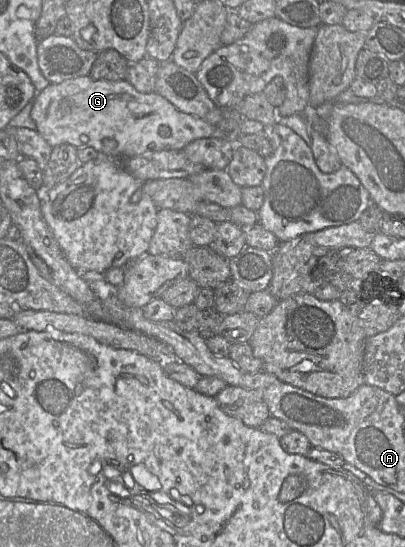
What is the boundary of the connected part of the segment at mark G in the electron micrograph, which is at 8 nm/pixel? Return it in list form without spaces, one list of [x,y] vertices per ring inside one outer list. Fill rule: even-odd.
[[[80,76],[58,84],[49,83],[34,97],[30,116],[36,124],[36,131],[52,148],[61,144],[70,144],[77,149],[92,147],[100,155],[107,155],[119,161],[146,152],[181,150],[200,138],[226,139],[226,132],[220,128],[199,117],[181,112],[160,94],[138,92],[127,80],[94,80],[90,76]]]

